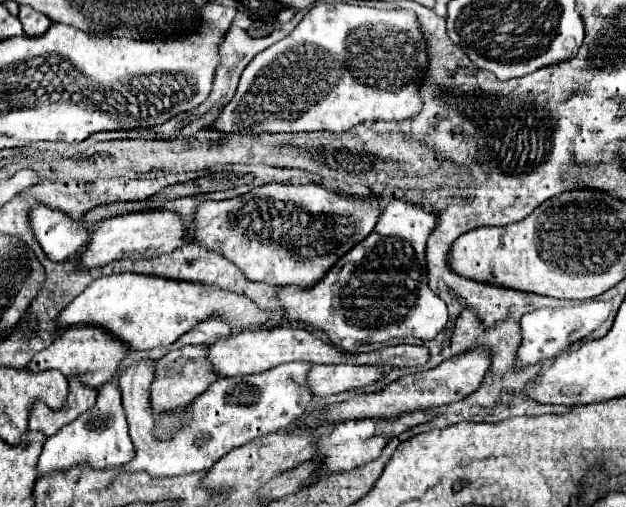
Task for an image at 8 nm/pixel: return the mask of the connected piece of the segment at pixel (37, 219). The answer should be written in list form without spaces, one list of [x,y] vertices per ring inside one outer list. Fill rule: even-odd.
[[[37,205],[29,213],[29,221],[37,241],[51,261],[73,259],[89,245],[89,229],[59,209]]]

